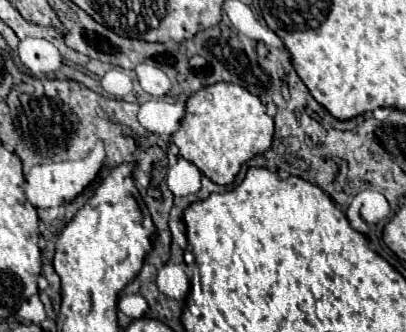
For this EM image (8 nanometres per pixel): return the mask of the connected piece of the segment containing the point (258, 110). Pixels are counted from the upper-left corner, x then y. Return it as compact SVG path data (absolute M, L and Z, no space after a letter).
M216 83L206 87L206 91L198 91L192 97L188 97L184 121L180 121L180 129L172 135L172 143L178 147L180 157L192 161L204 177L208 177L218 185L230 185L236 179L242 163L270 149L272 133L274 133L274 121L266 115L266 107L260 103L256 95L248 93L244 87L234 83Z

